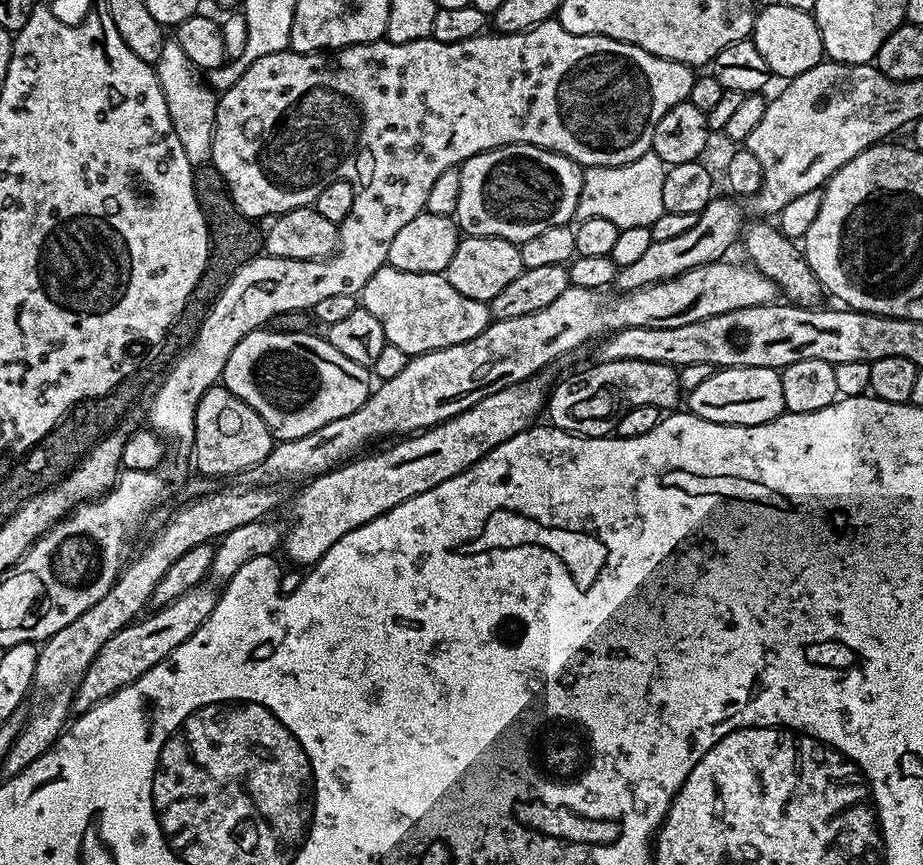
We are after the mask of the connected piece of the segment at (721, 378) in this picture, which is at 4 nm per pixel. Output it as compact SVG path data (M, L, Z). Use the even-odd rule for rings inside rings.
M762 366L718 368L712 371L710 378L706 378L706 382L694 386L694 390L687 393L686 408L698 418L706 418L706 422L738 426L765 424L786 410L782 398L782 378L777 369Z

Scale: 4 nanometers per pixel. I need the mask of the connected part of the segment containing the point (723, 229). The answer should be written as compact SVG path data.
M714 198L698 213L694 226L685 230L683 234L677 234L663 242L652 241L652 245L642 253L642 258L634 262L634 266L626 266L619 269L614 281L615 287L620 290L640 288L643 284L657 284L663 280L674 278L691 268L697 268L703 264L712 264L715 260L727 257L728 247L739 241L742 229L746 223L746 216L739 208L737 201L732 198L720 200Z

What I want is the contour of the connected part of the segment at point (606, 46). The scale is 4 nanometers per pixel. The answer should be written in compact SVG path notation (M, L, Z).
M553 18L534 26L525 32L518 34L506 34L495 30L485 31L474 38L466 38L466 42L438 42L431 38L419 40L418 42L390 42L389 40L375 40L365 44L355 44L349 48L337 48L327 54L322 52L279 52L270 54L266 58L258 58L230 86L230 90L219 93L216 101L216 125L214 126L214 142L212 143L212 155L210 162L222 174L226 182L228 192L232 196L234 206L243 216L257 218L256 216L268 216L275 218L282 212L289 212L291 208L306 208L315 205L318 194L326 190L326 186L335 180L345 180L352 184L354 190L354 206L350 214L338 225L338 243L335 252L326 260L295 260L294 258L274 258L267 254L257 254L251 260L247 260L232 277L228 279L228 285L218 294L216 301L210 306L206 318L200 324L196 336L187 345L188 349L172 364L172 369L164 376L164 381L156 388L152 401L148 404L148 420L151 431L165 441L181 440L184 446L191 445L194 438L194 422L196 421L196 410L202 394L206 394L208 388L213 388L221 383L225 358L234 350L234 346L246 334L258 331L259 328L271 325L272 316L284 316L287 312L304 312L314 310L318 302L326 298L334 298L338 294L350 294L359 297L360 292L374 278L379 268L385 267L390 254L390 242L394 242L398 230L406 226L406 222L413 220L416 215L424 211L426 198L430 189L434 187L434 181L446 174L446 170L456 168L464 161L474 158L474 154L482 154L486 150L501 148L507 144L529 144L545 148L551 152L562 154L570 158L575 164L584 168L597 168L598 166L622 166L626 162L634 162L634 158L642 158L652 147L652 135L654 126L662 122L662 114L674 106L685 103L690 94L690 86L694 86L697 73L693 65L674 62L666 58L658 58L630 42L618 42L605 36L579 36L570 34L560 24L559 19Z

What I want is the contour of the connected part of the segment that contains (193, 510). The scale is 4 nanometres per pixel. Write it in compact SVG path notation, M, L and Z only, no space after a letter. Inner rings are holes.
M244 486L239 492L236 488L213 490L207 496L197 496L189 499L160 529L156 537L137 554L134 560L125 563L116 581L106 590L106 594L86 614L74 618L70 626L62 626L58 634L39 645L38 664L34 670L32 687L36 705L28 712L28 720L23 721L22 731L14 738L10 750L2 757L5 777L16 776L34 758L38 758L47 748L51 748L57 736L64 731L70 720L72 695L80 685L80 680L86 674L90 662L102 650L102 646L118 630L122 630L133 620L137 619L149 607L148 599L154 594L154 586L158 586L158 578L186 554L199 544L219 541L230 530L238 526L246 526L246 522L263 520L268 512L279 502L279 491L268 486ZM144 608L144 609L143 609ZM141 611L141 612L140 612Z

